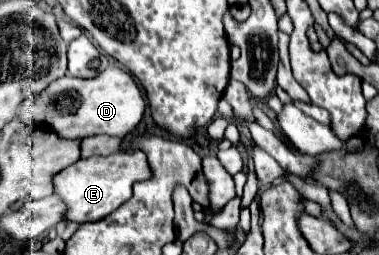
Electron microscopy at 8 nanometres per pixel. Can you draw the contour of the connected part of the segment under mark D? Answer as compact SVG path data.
M113 64L103 74L89 80L67 74L55 80L41 96L29 96L19 106L19 116L27 124L31 124L31 118L39 124L45 122L59 136L65 138L87 138L97 134L127 136L139 126L143 114L145 114L145 100L141 88L127 70Z

